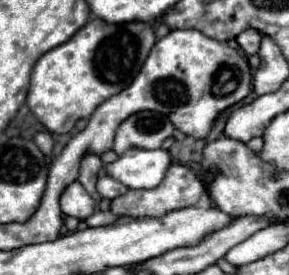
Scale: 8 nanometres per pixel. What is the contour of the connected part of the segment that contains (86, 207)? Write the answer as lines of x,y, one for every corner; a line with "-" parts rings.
74,181
64,189
60,197
60,207
64,215
84,221
94,213
94,199
88,195
88,191
78,181

